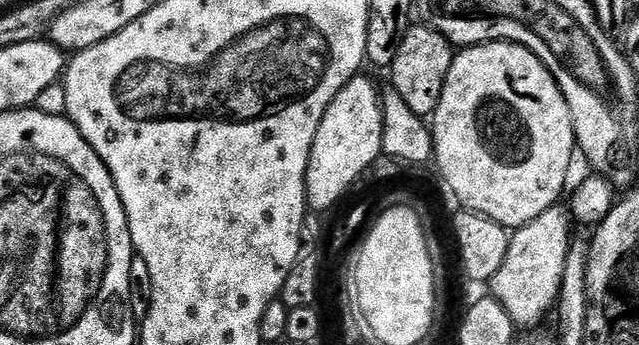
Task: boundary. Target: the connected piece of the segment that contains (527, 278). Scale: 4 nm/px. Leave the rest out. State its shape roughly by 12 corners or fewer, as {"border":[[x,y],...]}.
{"border":[[562,205],[511,234],[490,293],[516,327],[556,309],[572,219]]}

